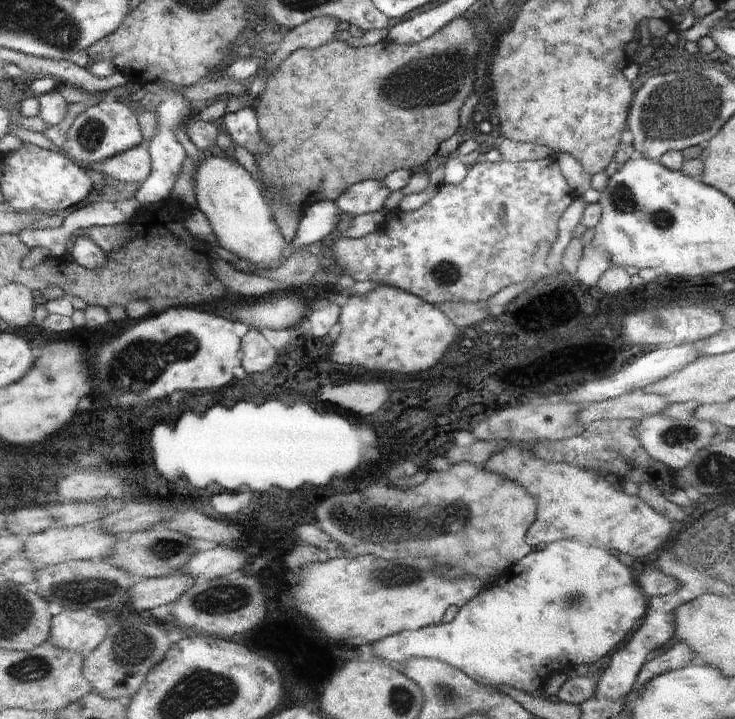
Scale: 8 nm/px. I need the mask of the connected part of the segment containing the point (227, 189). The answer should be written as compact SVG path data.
M206 153L197 168L195 204L212 224L218 244L256 264L272 264L286 247L276 215L265 200L265 193L254 176L238 161Z

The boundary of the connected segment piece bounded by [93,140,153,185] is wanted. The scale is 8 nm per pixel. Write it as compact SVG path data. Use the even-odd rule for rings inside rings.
M145 140L138 147L121 155L113 156L98 166L94 166L93 169L122 182L140 185L151 177L153 171L152 152Z

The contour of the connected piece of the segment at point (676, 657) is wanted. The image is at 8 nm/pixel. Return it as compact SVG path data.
M676 643L670 650L665 651L663 654L646 661L636 679L636 689L644 687L650 679L653 679L656 675L678 670L686 666L690 660L693 659L691 650L684 643Z

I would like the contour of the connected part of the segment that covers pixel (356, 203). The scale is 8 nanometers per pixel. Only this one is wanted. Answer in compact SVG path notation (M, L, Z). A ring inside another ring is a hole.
M366 179L353 184L337 201L341 212L348 212L355 217L361 214L378 212L384 207L384 200L388 199L392 191L376 179Z

